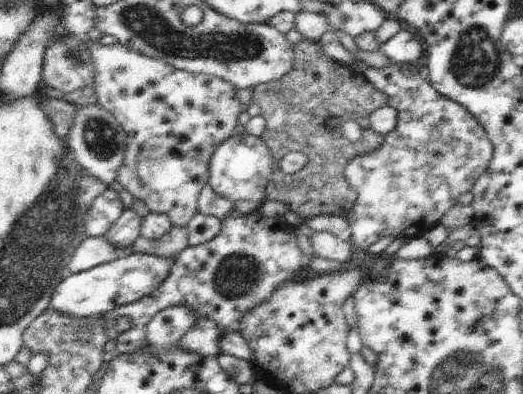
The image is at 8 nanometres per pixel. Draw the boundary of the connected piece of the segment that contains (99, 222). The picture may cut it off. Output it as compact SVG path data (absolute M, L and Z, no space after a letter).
M108 189L106 193L102 193L92 203L92 209L86 217L88 237L104 237L114 227L114 223L124 215L124 211L126 207L116 191Z

